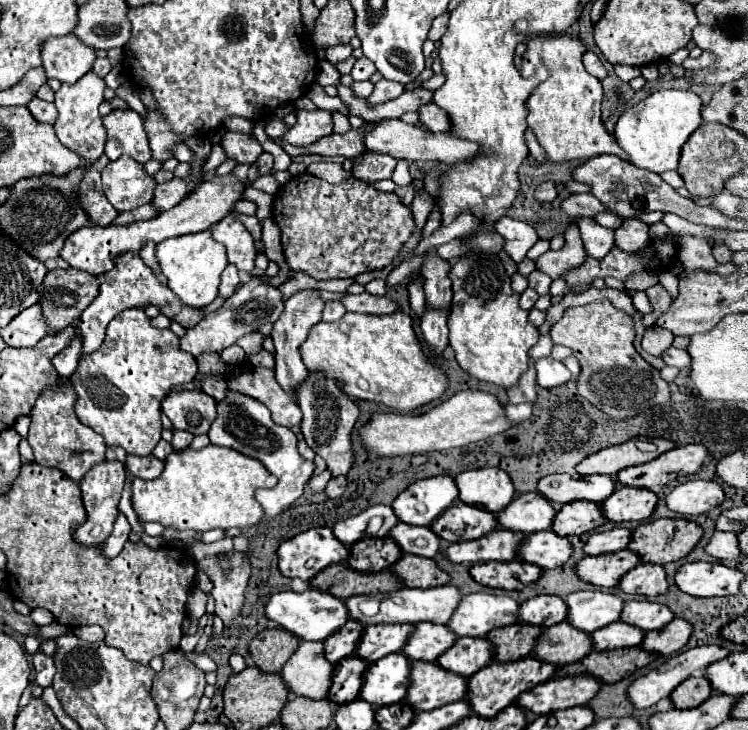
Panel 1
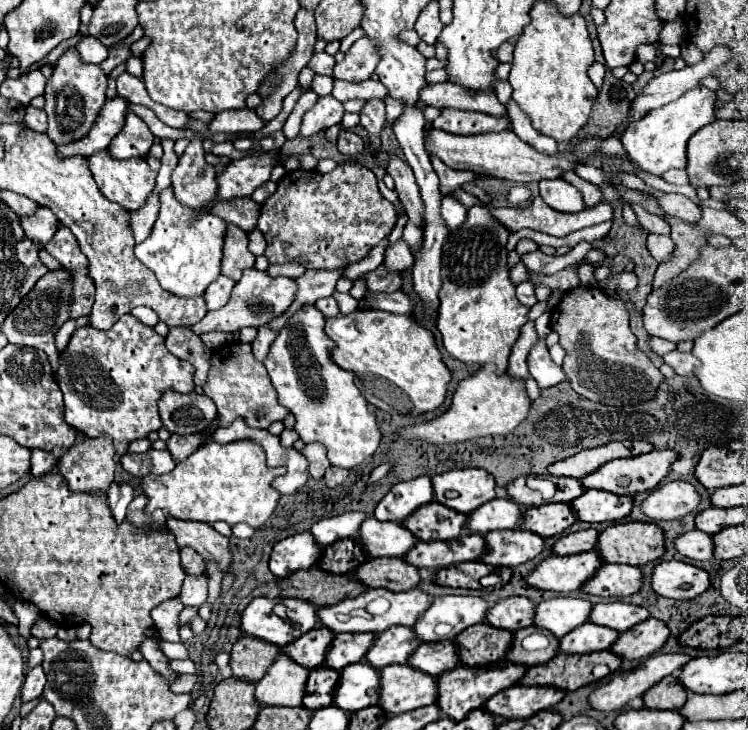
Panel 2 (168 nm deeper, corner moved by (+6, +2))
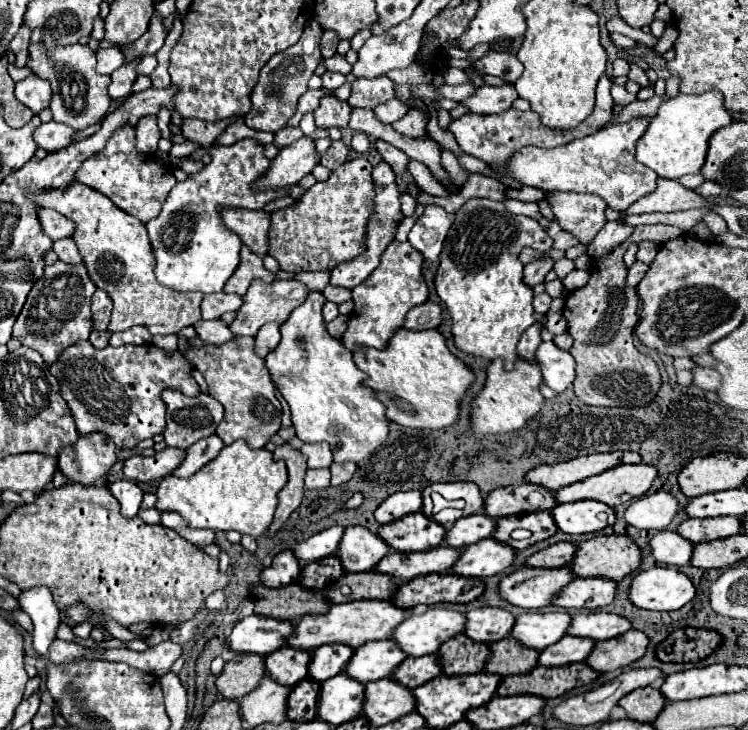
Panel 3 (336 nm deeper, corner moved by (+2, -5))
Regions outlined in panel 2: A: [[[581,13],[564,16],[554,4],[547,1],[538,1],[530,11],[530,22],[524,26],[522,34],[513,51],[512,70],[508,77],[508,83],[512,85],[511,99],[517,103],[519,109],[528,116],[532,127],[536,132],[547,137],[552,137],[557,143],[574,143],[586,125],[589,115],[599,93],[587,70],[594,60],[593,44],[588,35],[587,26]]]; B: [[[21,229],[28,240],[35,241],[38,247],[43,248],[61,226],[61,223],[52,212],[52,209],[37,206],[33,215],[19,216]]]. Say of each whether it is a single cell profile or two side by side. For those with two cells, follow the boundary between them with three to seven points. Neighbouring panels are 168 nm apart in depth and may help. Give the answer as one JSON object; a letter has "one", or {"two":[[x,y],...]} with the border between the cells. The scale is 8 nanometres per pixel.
{"A":"one","B":"one"}

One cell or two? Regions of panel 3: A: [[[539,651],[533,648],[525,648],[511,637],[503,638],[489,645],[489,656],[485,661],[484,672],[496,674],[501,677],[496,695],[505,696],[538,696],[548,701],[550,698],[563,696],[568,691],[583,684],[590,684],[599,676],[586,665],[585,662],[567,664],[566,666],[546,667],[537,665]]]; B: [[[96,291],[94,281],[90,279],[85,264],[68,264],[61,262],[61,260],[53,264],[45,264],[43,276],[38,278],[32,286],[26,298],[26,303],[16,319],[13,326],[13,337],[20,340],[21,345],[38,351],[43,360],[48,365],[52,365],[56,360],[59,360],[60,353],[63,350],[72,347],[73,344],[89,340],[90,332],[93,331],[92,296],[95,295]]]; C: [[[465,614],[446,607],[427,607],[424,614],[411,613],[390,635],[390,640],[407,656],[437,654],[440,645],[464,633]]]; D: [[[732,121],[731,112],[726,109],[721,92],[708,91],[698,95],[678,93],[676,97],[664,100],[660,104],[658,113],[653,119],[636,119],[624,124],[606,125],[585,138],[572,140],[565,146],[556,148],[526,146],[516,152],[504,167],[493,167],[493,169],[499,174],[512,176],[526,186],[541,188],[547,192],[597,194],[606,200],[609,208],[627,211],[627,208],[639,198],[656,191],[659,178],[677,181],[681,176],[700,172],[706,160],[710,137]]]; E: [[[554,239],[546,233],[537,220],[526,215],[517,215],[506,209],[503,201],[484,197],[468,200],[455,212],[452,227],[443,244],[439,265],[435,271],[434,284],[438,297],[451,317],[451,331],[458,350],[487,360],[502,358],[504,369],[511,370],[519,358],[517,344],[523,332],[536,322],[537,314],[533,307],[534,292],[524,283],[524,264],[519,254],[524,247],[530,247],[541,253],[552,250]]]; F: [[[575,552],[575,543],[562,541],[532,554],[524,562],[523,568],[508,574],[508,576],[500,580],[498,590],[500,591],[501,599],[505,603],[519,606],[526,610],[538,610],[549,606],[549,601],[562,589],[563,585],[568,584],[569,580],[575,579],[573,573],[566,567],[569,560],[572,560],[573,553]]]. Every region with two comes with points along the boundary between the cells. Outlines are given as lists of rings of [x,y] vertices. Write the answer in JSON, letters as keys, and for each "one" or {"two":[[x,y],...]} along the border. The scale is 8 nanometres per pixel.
{"A":{"two":[[536,665],[528,671],[503,675],[501,677]]},"B":"one","C":"one","D":{"two":[[650,119],[647,127],[635,143],[635,157],[659,177]]},"E":"one","F":{"two":[[565,566],[556,568],[524,567]]}}

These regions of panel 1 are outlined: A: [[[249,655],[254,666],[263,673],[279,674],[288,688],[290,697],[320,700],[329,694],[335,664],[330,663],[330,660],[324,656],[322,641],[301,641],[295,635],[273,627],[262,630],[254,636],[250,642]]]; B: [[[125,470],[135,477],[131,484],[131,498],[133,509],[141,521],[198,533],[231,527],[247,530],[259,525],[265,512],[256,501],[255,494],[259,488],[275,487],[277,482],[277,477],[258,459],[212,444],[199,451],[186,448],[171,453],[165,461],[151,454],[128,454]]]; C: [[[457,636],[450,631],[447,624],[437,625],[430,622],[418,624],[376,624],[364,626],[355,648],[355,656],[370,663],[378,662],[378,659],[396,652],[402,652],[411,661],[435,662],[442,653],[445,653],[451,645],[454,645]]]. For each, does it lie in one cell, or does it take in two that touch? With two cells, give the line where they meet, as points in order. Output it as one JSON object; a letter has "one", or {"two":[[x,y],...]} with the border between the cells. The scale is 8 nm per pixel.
{"A":{"two":[[300,640],[279,670],[279,673]]},"B":{"two":[[165,461],[161,472],[155,478],[135,478]]},"C":{"two":[[414,624],[408,638],[401,651]]}}

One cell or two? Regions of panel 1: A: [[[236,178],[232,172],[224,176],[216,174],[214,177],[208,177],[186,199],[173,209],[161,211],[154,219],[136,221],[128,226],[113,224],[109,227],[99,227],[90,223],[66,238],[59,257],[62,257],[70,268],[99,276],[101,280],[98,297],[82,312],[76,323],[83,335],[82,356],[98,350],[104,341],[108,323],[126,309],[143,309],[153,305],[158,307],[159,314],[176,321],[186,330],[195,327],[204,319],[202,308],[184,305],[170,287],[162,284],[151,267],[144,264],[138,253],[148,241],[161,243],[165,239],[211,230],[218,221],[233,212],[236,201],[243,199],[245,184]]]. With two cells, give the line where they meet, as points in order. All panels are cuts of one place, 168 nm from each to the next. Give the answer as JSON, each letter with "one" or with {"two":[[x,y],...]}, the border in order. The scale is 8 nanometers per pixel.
{"A":{"two":[[137,253],[131,250],[126,253],[120,253],[113,260],[113,266],[101,277]]}}

